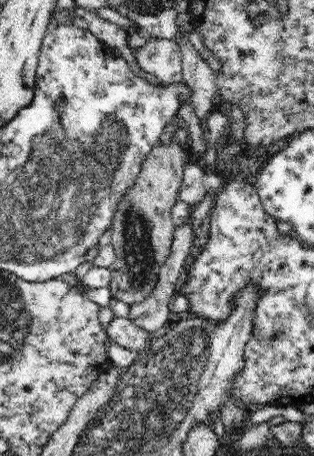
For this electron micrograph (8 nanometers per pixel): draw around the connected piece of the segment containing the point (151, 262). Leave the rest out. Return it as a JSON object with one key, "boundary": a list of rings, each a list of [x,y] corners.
{"boundary":[[[171,142],[155,146],[145,158],[144,165],[136,179],[136,184],[124,195],[117,208],[112,225],[111,243],[116,253],[116,261],[108,269],[111,271],[111,281],[108,286],[112,298],[123,301],[129,307],[144,302],[153,295],[163,263],[173,255],[174,233],[177,229],[172,218],[172,207],[179,200],[180,187],[184,169],[187,164],[183,154],[183,146]]]}

